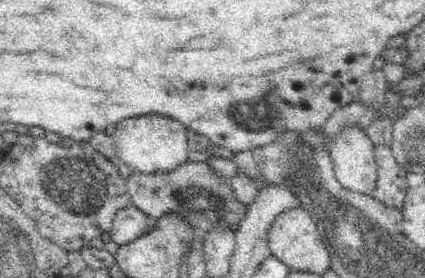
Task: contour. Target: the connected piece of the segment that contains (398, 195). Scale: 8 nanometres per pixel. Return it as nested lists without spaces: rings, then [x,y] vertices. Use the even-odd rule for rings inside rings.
[[[387,145],[375,146],[374,153],[377,163],[377,186],[371,197],[385,206],[400,209],[409,190],[406,181],[408,171],[395,160]]]

